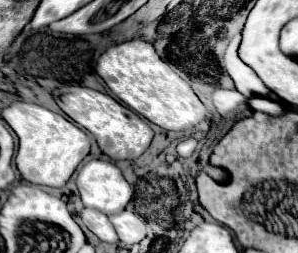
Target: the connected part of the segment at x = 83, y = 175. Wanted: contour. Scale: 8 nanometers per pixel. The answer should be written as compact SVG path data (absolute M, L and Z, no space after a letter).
M103 159L85 163L77 173L77 189L85 207L99 209L105 215L119 213L133 199L133 189L125 181L121 169Z

